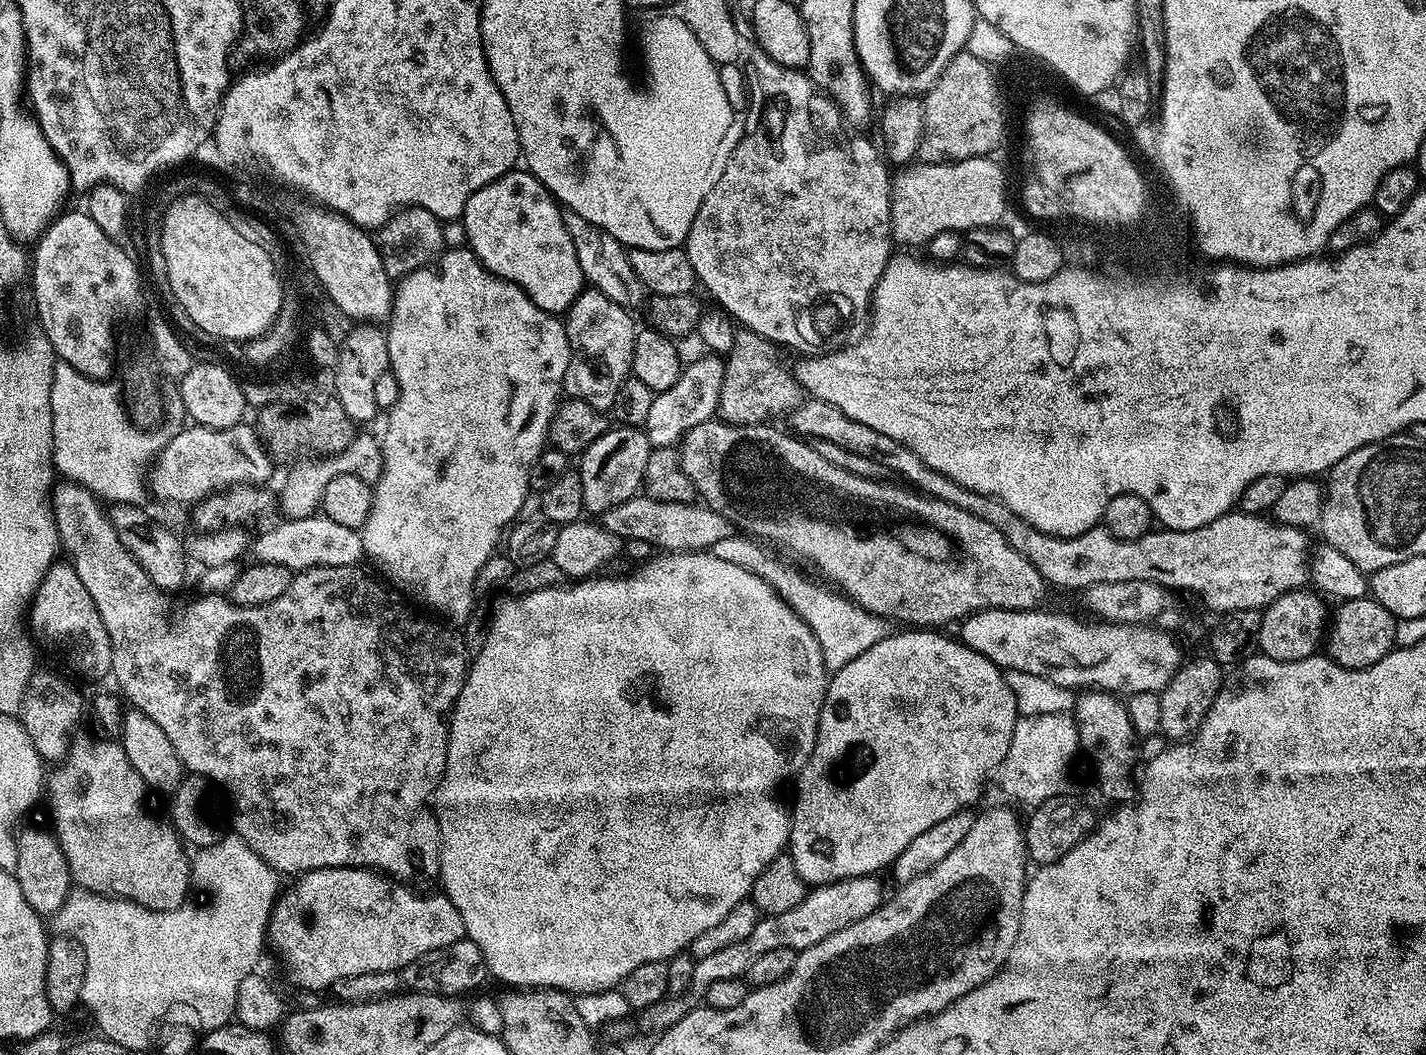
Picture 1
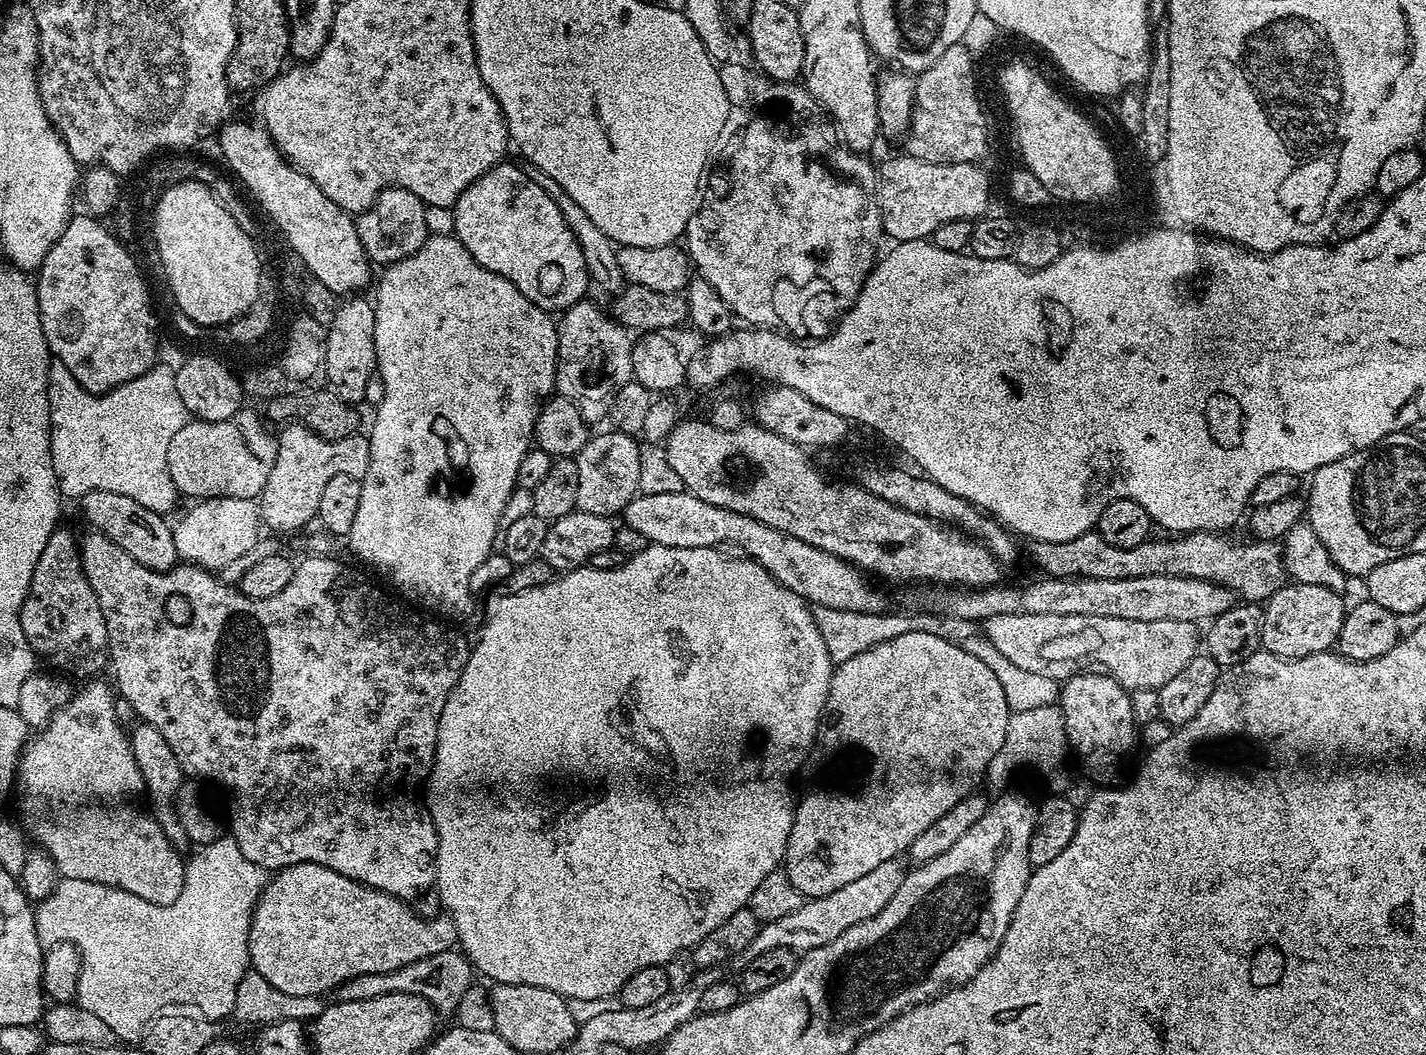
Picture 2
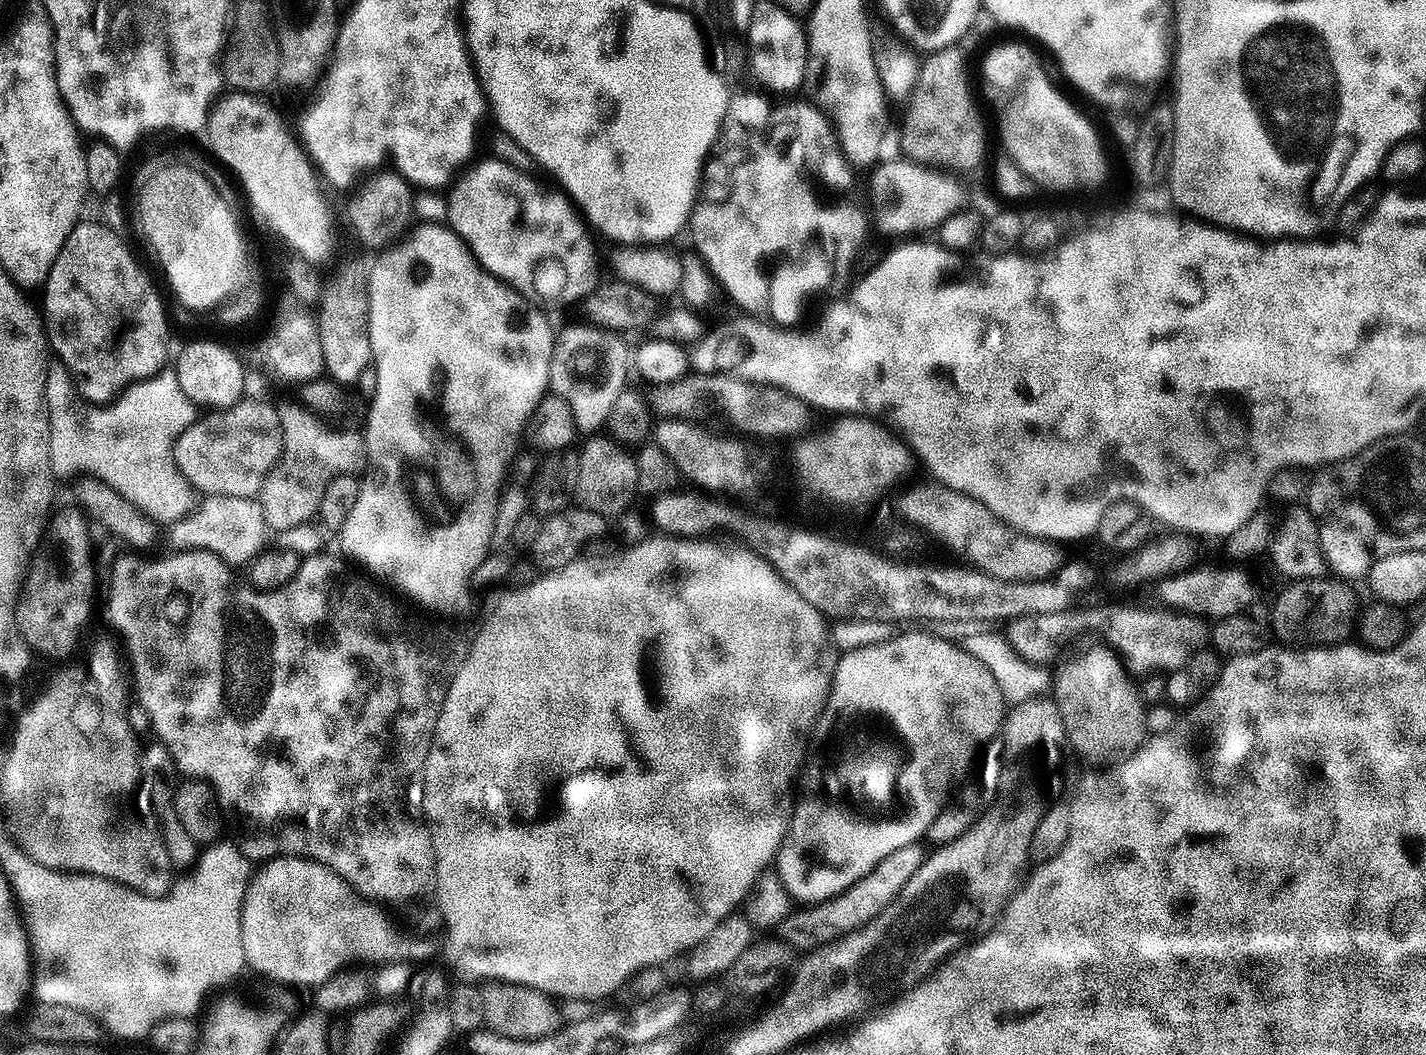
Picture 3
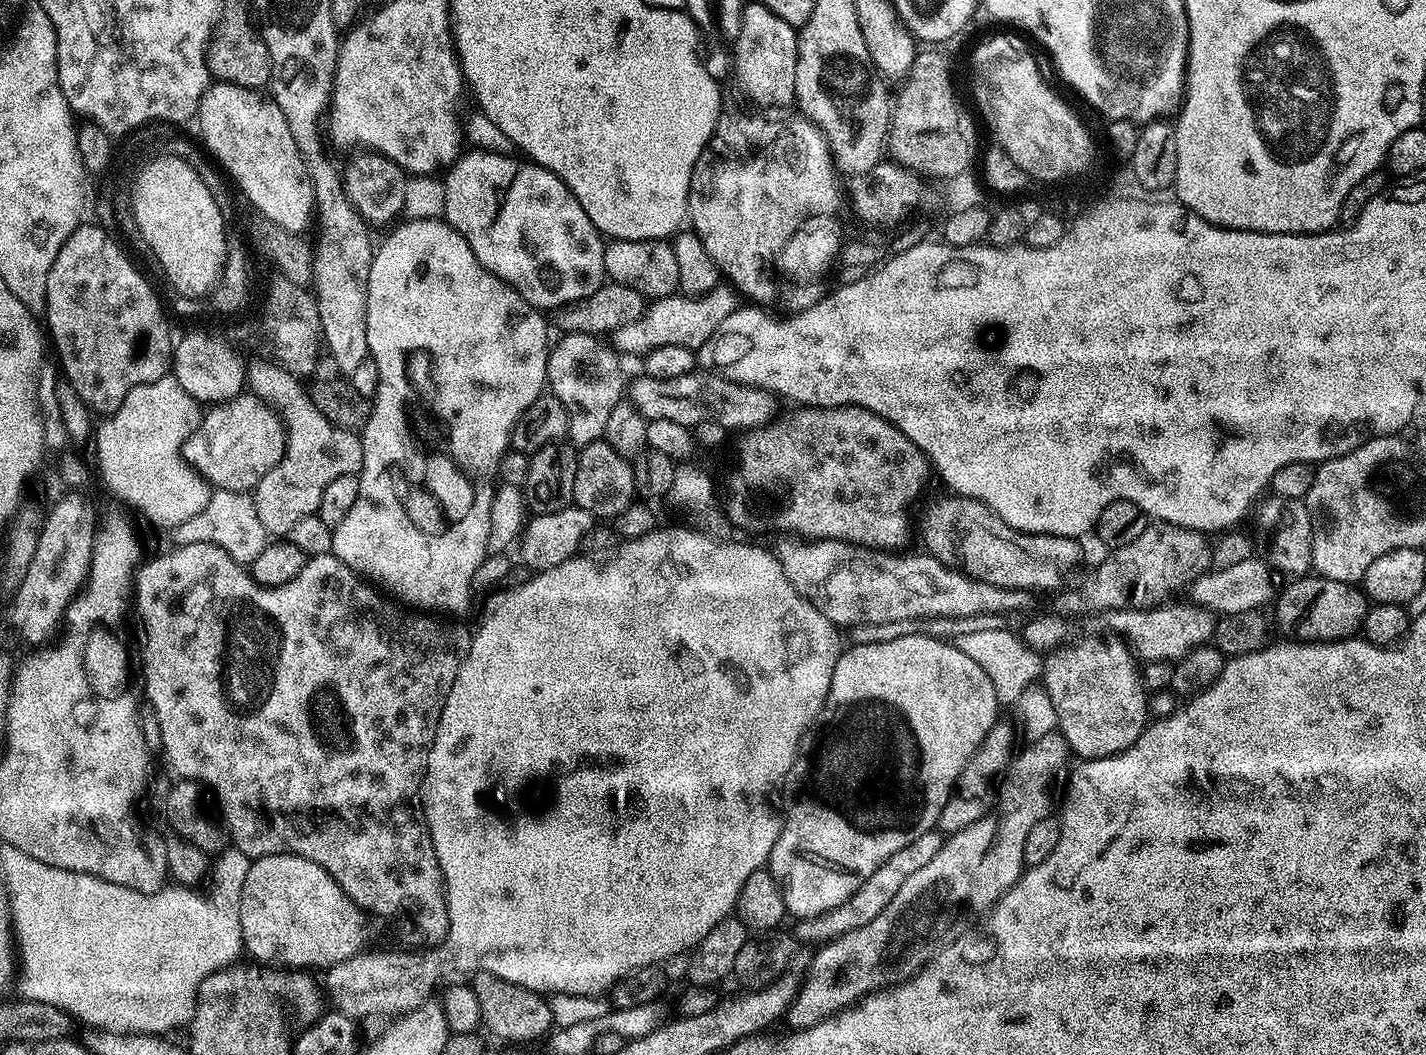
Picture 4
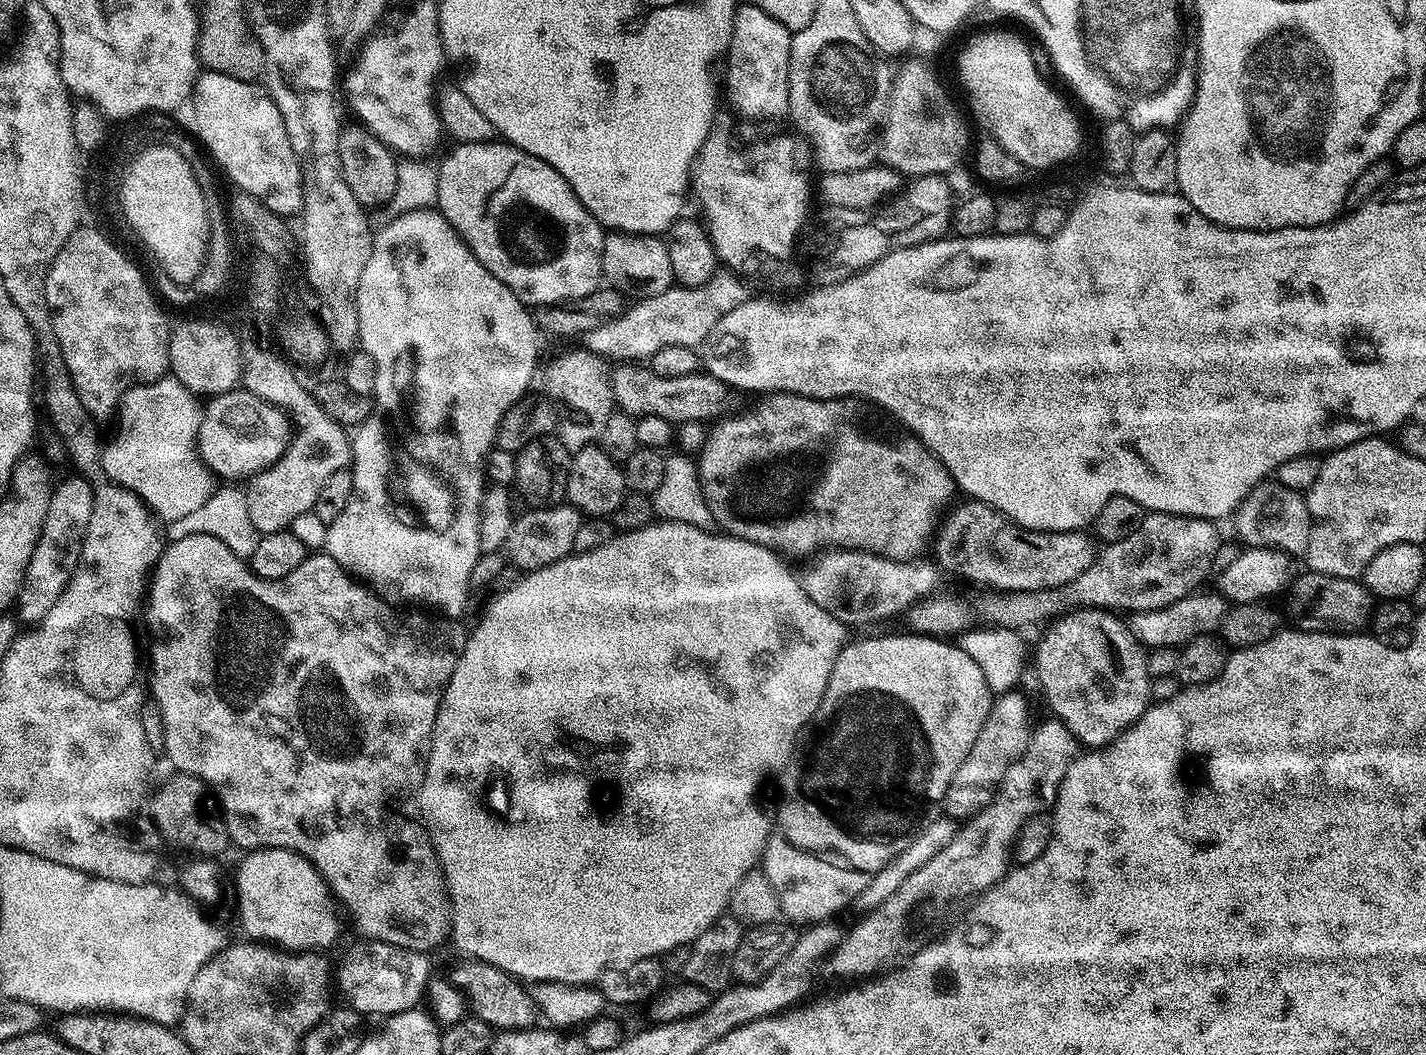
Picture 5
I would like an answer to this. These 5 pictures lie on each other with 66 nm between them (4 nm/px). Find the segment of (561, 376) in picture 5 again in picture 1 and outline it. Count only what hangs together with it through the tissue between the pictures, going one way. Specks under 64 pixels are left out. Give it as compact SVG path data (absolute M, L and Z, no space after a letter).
M593 287L581 291L576 301L569 306L566 313L566 327L568 345L572 347L572 357L570 366L566 366L562 388L571 399L586 402L602 413L607 413L614 406L614 398L617 397L619 387L632 376L632 359L638 324L632 321L631 314L633 313L627 307L611 301L606 294L600 293Z

